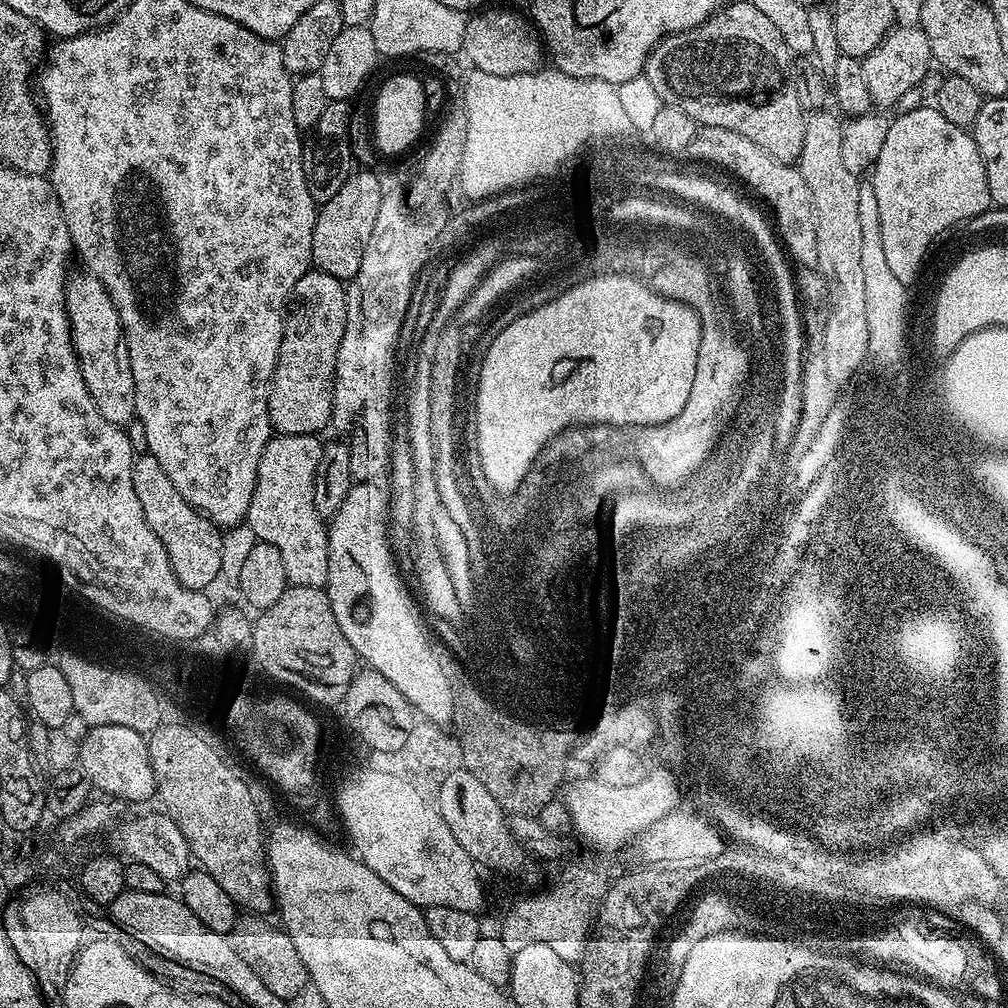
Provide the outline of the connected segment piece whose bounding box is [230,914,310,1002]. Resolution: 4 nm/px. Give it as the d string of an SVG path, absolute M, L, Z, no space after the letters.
M256 914L237 919L232 927L230 939L238 958L242 958L242 962L246 962L246 966L250 966L250 970L254 970L258 978L262 978L263 984L273 994L278 994L278 998L291 1002L302 989L309 987L308 971L306 966L302 966L302 958L298 958L298 950L294 950L294 942L283 927L275 923L267 924L264 920L267 919Z

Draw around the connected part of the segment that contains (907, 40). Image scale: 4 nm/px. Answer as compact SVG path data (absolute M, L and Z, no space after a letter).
M893 27L892 31L884 35L884 41L869 56L860 60L871 103L876 106L881 104L881 109L888 110L886 108L898 103L907 92L914 91L923 82L928 67L933 67L933 64L930 38L926 38L920 27Z

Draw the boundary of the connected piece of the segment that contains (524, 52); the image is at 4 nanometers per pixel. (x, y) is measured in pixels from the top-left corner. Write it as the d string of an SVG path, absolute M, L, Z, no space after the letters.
M484 8L468 18L461 51L477 71L495 77L513 77L541 67L544 48L537 29L525 15L510 10Z

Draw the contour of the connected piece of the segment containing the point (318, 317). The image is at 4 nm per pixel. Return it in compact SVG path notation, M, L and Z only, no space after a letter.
M309 270L306 274L302 274L302 278L298 278L298 282L296 283L296 290L294 293L294 303L291 305L290 311L284 317L284 337L282 338L282 346L280 347L280 353L278 354L278 362L276 363L276 369L274 370L274 374L272 375L272 385L270 386L270 390L268 391L268 413L270 414L270 422L272 423L273 429L279 435L289 436L290 434L302 434L303 436L311 436L313 434L323 433L323 428L326 429L332 423L332 391L334 390L334 382L336 381L336 363L338 362L338 346L342 342L342 334L346 330L346 302L348 301L348 293L346 291L345 281L339 280L338 278L334 278L330 274L326 274L325 272L319 270Z

